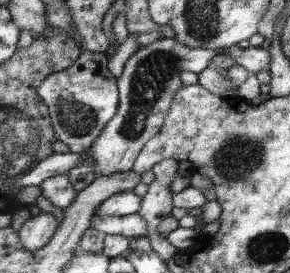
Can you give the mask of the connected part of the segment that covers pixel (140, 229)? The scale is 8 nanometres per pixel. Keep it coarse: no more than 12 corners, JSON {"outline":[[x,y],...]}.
{"outline":[[138,212],[93,216],[91,228],[129,239],[146,237]]}

